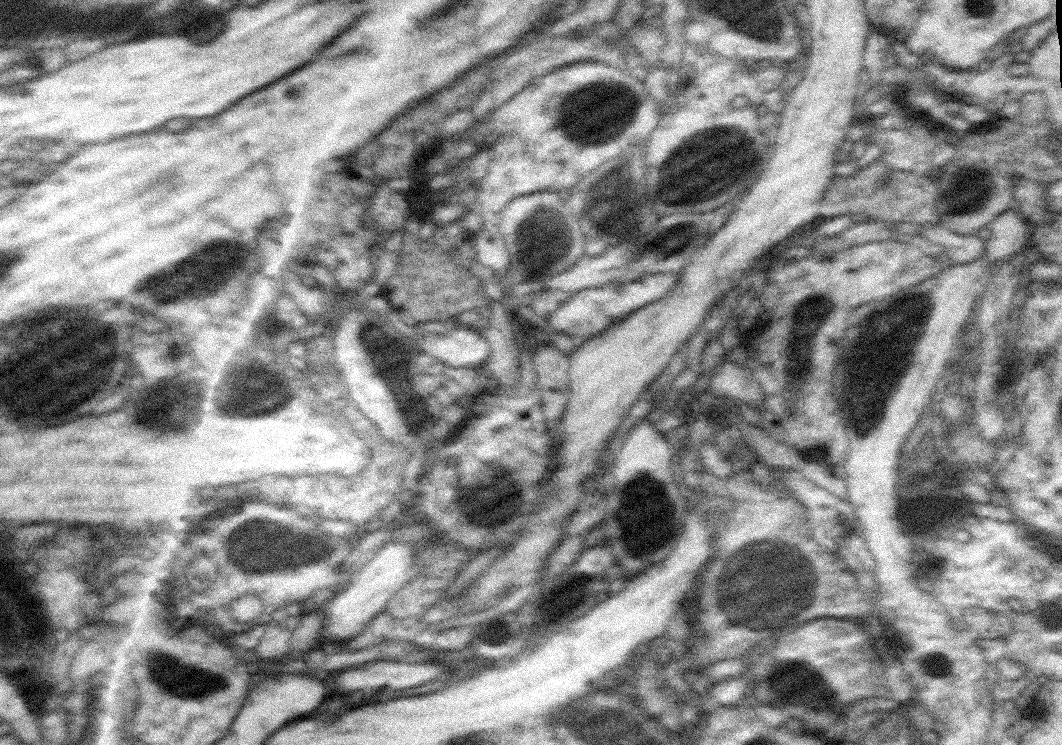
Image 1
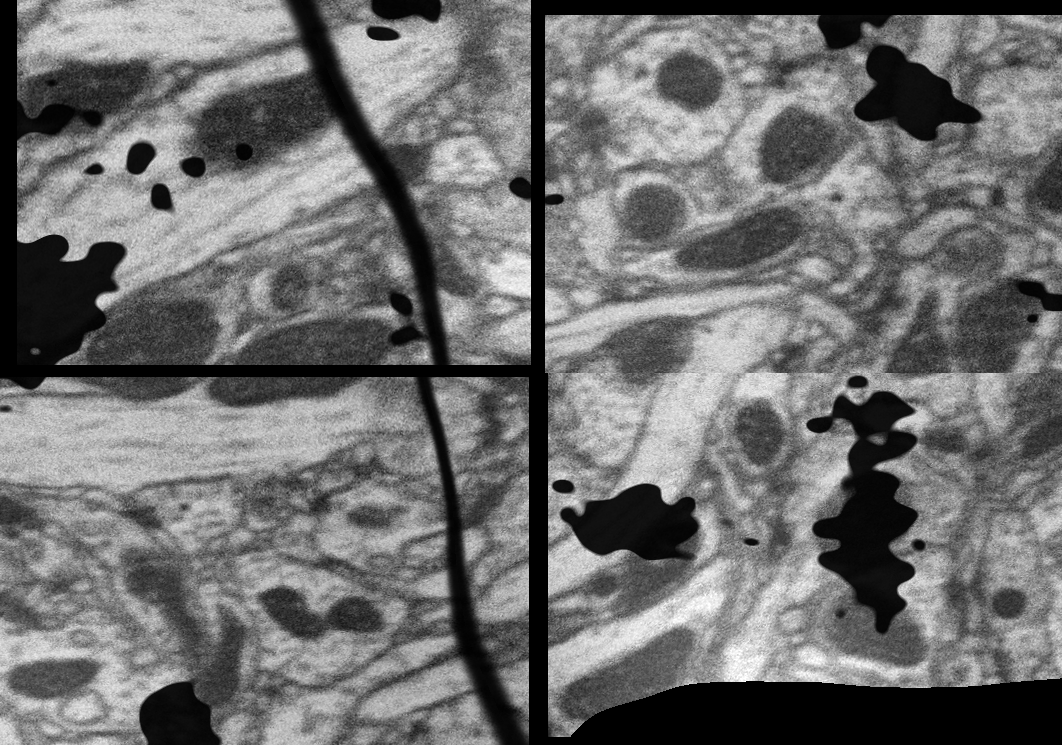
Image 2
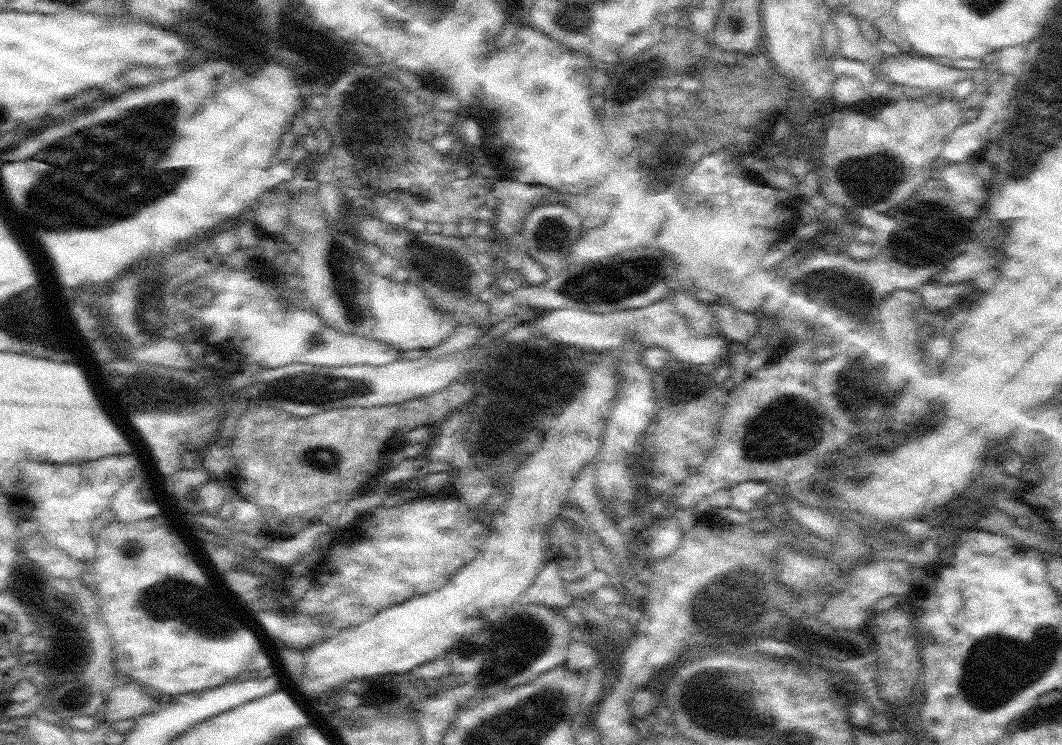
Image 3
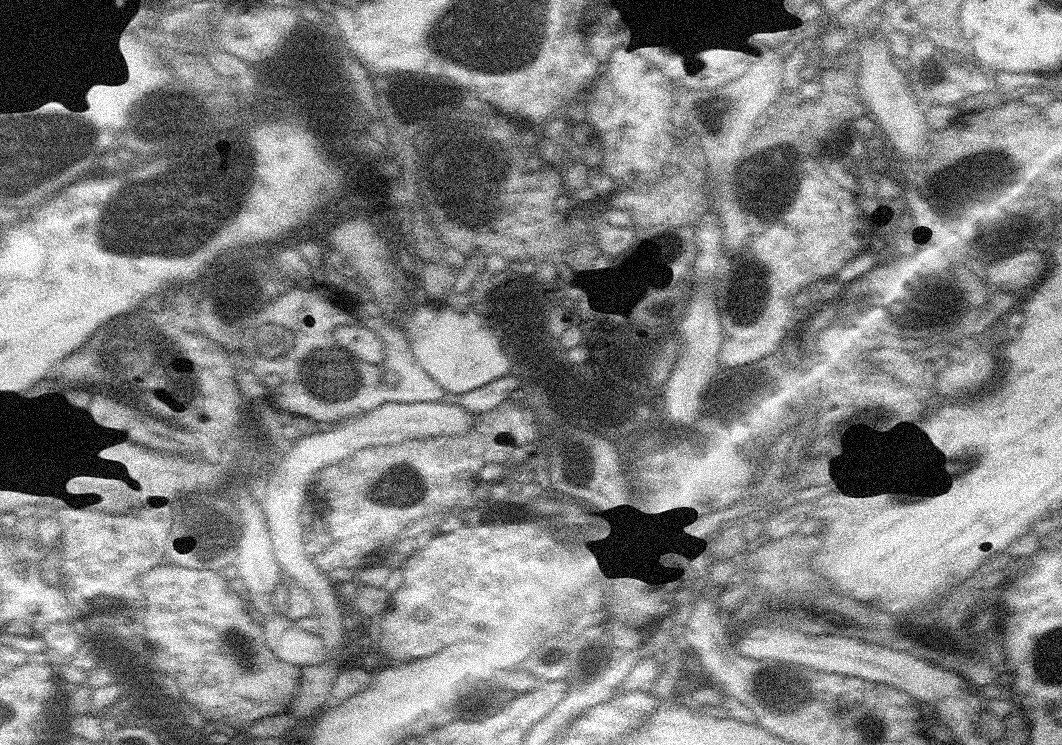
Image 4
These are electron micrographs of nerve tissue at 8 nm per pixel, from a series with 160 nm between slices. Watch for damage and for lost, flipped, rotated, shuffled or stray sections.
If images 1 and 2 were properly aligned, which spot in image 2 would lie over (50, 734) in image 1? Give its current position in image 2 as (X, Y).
(182, 655)

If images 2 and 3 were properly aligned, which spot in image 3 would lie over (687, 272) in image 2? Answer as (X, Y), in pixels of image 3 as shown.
(577, 296)

